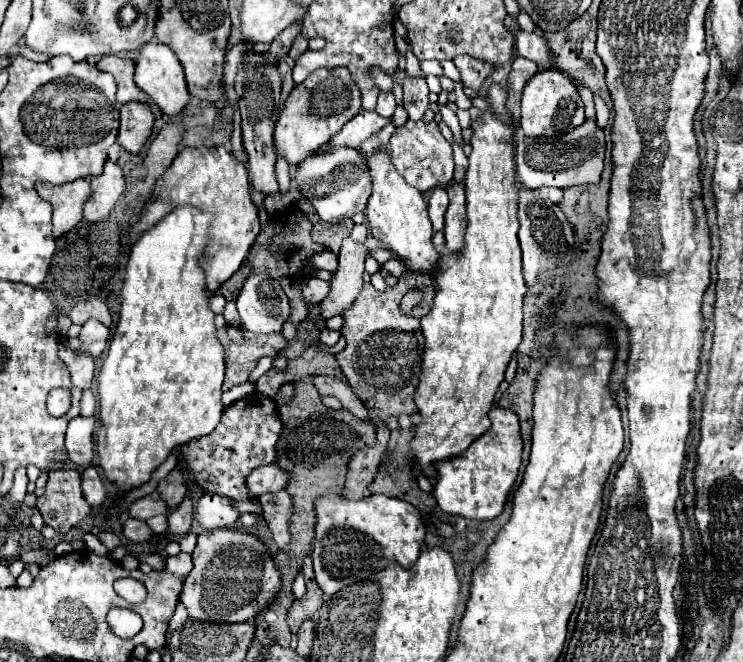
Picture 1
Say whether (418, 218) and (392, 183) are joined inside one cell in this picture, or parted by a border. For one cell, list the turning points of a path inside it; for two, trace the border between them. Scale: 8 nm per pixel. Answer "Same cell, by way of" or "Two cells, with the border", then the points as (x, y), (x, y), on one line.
Same cell, by way of (403, 203)

